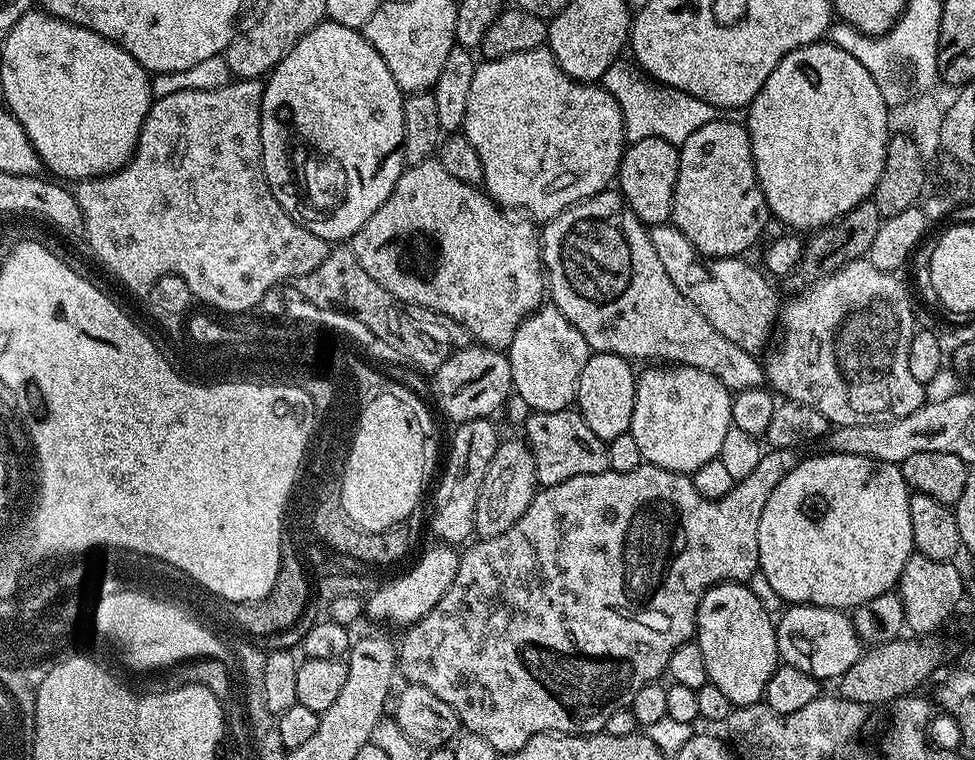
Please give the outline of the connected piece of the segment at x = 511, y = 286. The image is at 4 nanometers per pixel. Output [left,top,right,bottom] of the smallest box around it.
[350,158,546,350]

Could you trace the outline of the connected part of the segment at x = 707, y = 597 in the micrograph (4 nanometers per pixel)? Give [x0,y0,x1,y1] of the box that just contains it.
[694,582,781,706]

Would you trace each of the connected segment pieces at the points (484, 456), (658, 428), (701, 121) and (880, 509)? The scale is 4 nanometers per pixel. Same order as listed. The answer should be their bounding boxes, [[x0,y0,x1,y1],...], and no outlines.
[[432,419,498,546],[630,366,733,474],[602,62,718,146],[758,454,914,610]]

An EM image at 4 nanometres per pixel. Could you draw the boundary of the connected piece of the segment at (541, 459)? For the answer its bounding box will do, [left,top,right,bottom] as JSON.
[524,411,609,486]

